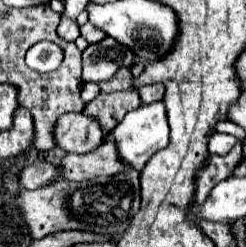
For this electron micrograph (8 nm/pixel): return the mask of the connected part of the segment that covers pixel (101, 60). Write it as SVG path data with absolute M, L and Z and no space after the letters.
M104 38L102 42L98 42L98 46L88 46L82 52L82 62L84 62L82 80L84 82L108 80L116 74L120 66L130 68L132 62L136 60L138 58L134 58L130 50L126 50L124 46L118 46L118 42L114 42L112 38Z

